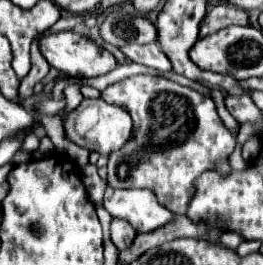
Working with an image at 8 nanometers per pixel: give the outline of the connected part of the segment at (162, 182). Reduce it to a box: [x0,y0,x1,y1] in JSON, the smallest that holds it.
[102,75,236,215]

